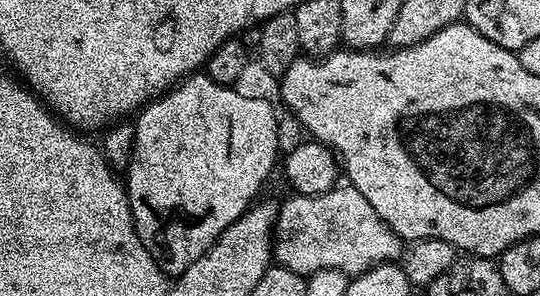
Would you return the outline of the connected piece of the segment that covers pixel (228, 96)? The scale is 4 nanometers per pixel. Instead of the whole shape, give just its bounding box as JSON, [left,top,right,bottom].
[123,72,279,276]

